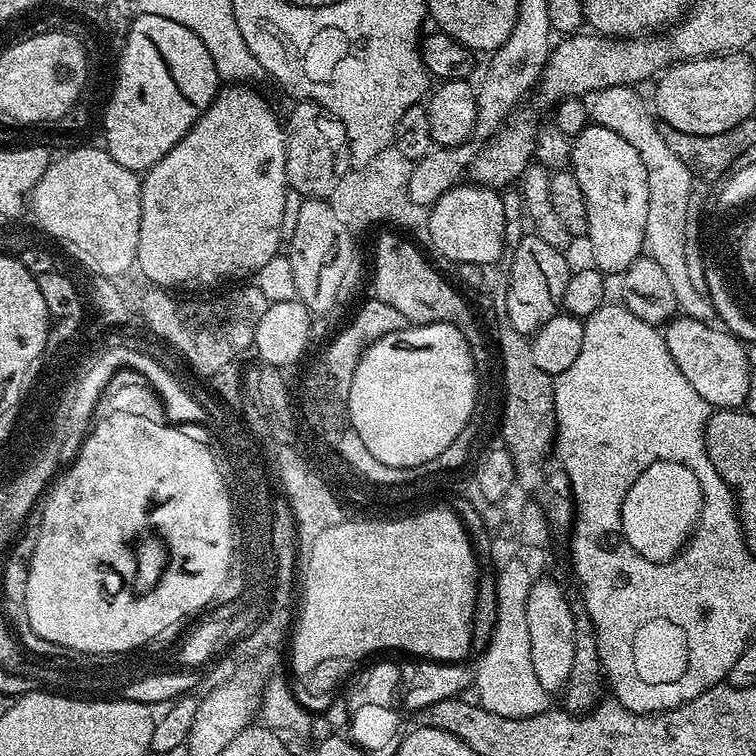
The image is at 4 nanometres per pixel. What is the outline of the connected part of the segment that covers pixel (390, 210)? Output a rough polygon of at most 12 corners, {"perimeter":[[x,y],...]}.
{"perimeter":[[395,146],[353,167],[326,197],[338,222],[416,224],[413,161]]}

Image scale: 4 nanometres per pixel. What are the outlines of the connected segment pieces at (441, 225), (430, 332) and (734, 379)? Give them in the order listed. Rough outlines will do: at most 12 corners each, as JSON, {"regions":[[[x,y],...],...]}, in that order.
{"regions":[[[461,183],[426,216],[432,244],[457,265],[504,252],[501,193]],[[449,324],[362,352],[350,415],[378,462],[422,466],[477,411]],[[680,314],[662,335],[713,409],[747,405],[754,370],[732,332]]]}

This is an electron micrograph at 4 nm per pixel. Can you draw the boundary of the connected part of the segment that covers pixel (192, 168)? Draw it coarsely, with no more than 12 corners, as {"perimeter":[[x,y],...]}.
{"perimeter":[[224,86],[140,182],[147,283],[256,274],[285,125]]}

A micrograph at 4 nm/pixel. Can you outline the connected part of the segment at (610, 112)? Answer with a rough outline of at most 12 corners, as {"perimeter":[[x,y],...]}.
{"perimeter":[[635,87],[595,93],[593,124],[626,138],[650,186],[646,254],[688,272],[694,173]]}

